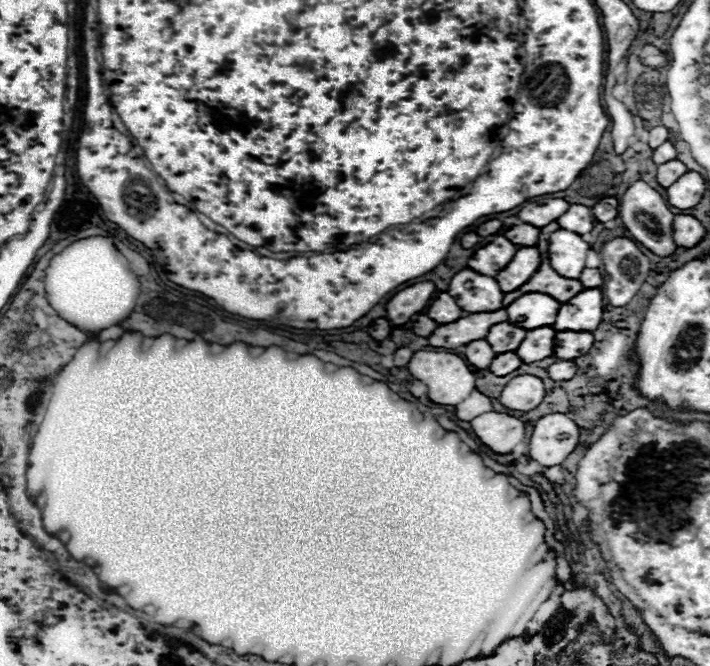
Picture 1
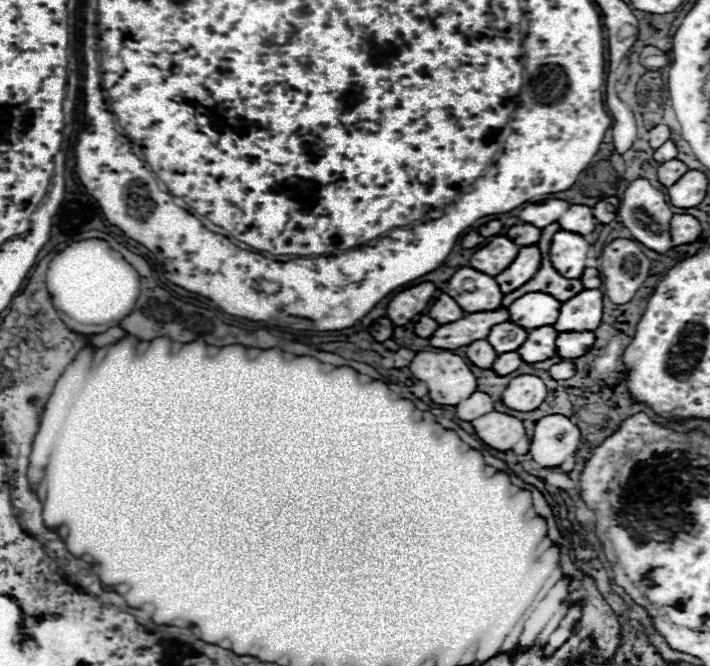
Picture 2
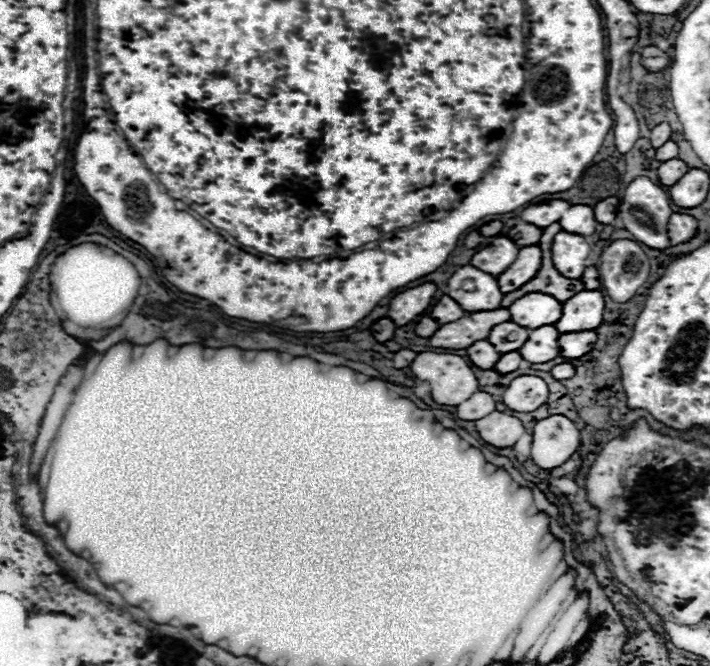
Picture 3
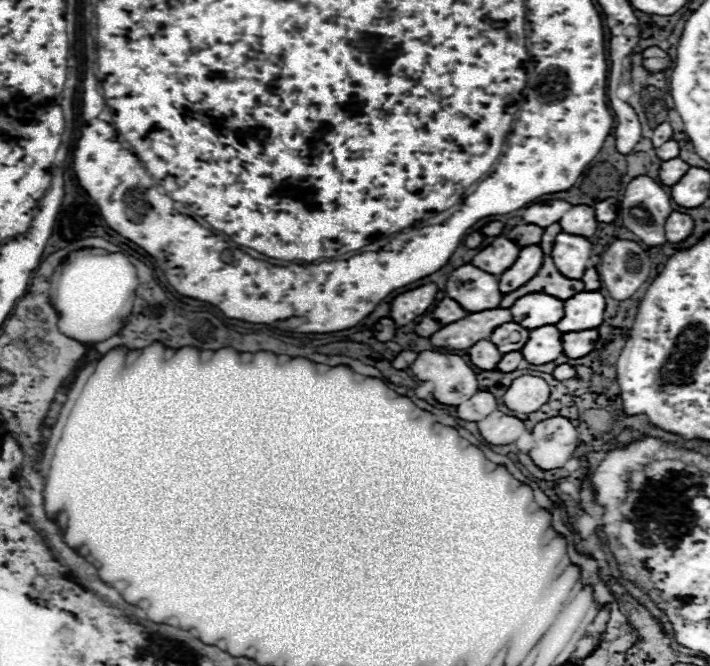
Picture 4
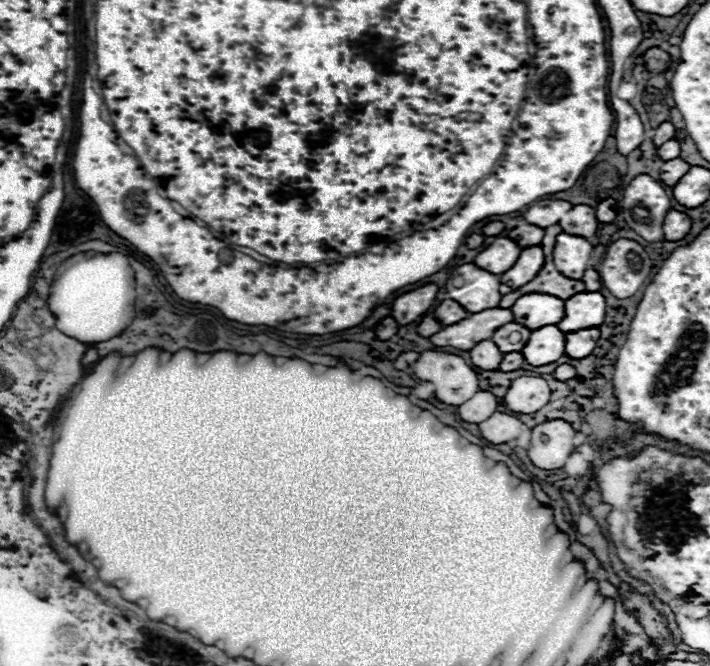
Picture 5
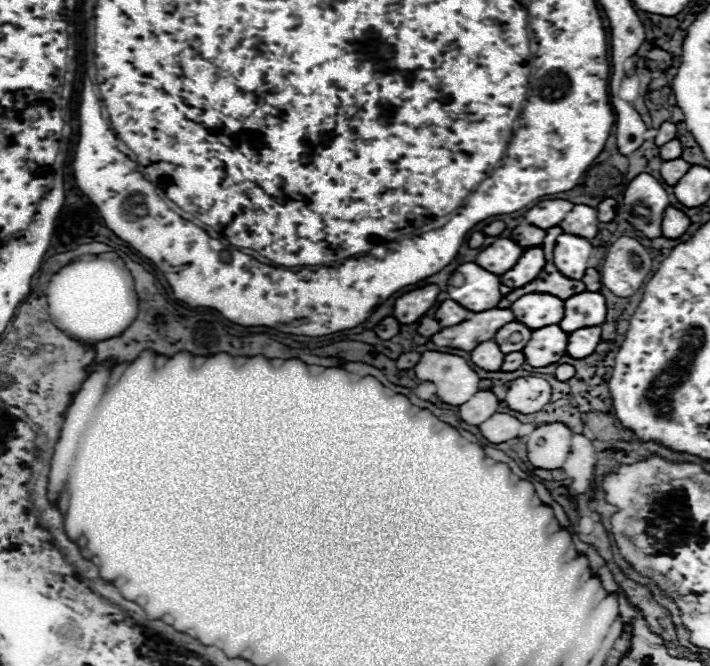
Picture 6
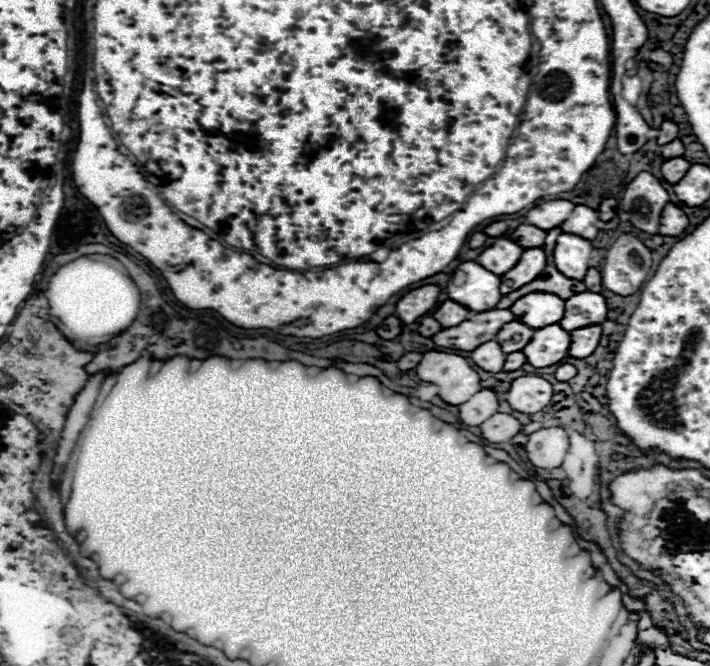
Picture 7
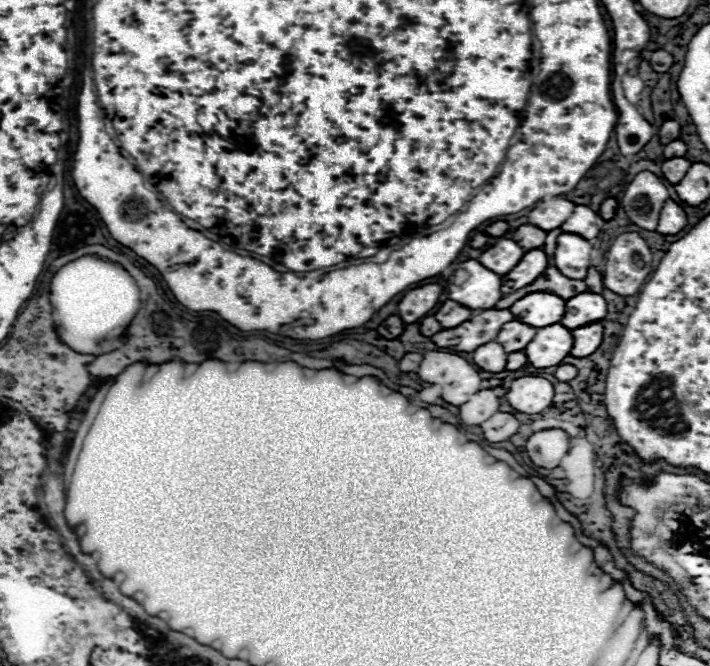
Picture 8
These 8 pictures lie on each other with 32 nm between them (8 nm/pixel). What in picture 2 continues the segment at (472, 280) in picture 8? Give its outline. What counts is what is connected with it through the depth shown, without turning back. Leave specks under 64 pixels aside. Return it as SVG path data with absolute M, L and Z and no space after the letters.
M470 266L460 268L450 278L446 292L466 312L484 312L488 308L502 308L502 298L504 298L494 276L474 272Z

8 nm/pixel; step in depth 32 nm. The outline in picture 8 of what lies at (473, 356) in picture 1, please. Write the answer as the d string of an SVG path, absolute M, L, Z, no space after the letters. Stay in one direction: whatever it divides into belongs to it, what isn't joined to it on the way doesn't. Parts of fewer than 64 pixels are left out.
M488 342L472 352L472 360L486 372L502 372L506 364L506 352L498 342Z

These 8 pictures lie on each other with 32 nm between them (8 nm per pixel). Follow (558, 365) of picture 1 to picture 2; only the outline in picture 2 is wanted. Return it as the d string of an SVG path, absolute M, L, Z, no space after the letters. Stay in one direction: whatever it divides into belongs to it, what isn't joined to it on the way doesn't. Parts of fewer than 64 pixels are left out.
M562 360L562 362L554 364L548 372L550 372L550 376L552 376L554 380L568 380L568 378L574 376L576 366L574 366L572 362L568 362L568 360Z

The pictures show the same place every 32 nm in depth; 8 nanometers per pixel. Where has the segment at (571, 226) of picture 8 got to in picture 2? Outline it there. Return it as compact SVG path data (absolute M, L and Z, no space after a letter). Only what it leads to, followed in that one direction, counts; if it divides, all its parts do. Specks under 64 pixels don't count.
M574 204L568 208L568 212L564 216L560 216L558 224L562 230L576 232L576 234L584 236L584 234L590 234L598 222L592 214L592 208L582 206L582 204Z

